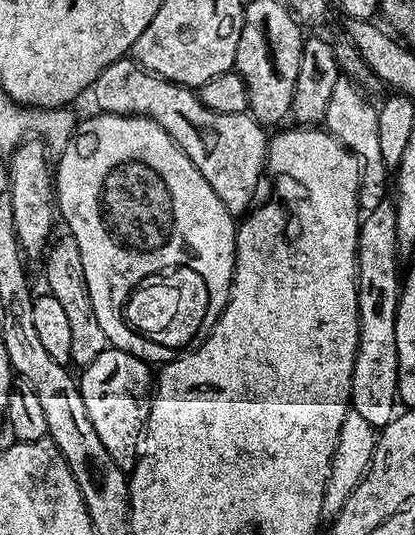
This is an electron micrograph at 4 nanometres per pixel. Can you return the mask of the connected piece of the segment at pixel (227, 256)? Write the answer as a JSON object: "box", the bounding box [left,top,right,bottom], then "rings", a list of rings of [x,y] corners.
{"box":[54,114,238,366],"rings":[[[92,114],[89,120],[79,121],[74,142],[68,144],[64,153],[55,161],[54,172],[64,172],[64,176],[84,176],[84,184],[88,184],[88,200],[120,200],[120,220],[132,220],[132,228],[136,228],[136,212],[140,212],[140,228],[136,228],[132,236],[136,236],[136,240],[144,244],[144,256],[140,256],[140,252],[120,252],[120,248],[96,248],[96,240],[104,240],[104,224],[100,224],[100,220],[96,220],[96,232],[92,232],[92,252],[88,252],[86,286],[90,290],[92,313],[96,316],[98,326],[102,326],[109,345],[113,348],[121,348],[123,352],[134,354],[140,360],[147,360],[156,366],[176,360],[184,353],[197,348],[212,333],[212,327],[216,324],[221,310],[228,304],[228,295],[232,289],[232,271],[236,265],[238,227],[233,213],[228,212],[226,206],[222,206],[218,194],[210,190],[210,182],[206,182],[206,178],[198,174],[198,166],[194,166],[194,162],[186,158],[186,154],[174,142],[174,138],[170,138],[170,134],[166,134],[166,130],[162,130],[162,126],[158,126],[158,122],[154,122],[149,116]]]}

